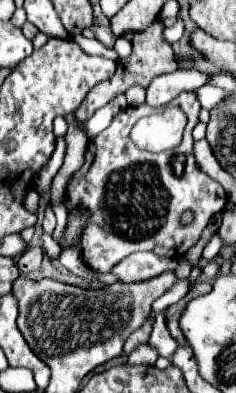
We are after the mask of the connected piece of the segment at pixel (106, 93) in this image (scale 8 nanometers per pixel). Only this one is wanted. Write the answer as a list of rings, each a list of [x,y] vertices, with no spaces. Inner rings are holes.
[[[157,20],[155,24],[151,24],[151,28],[147,28],[147,32],[135,34],[135,38],[133,38],[133,54],[125,60],[125,66],[117,66],[115,78],[105,80],[101,86],[95,86],[95,88],[87,94],[87,100],[83,100],[83,104],[81,104],[79,110],[75,112],[75,120],[77,120],[77,122],[83,122],[83,120],[91,118],[97,108],[105,106],[115,94],[125,92],[129,86],[133,86],[133,84],[149,86],[155,76],[161,76],[161,74],[167,74],[167,72],[175,72],[175,70],[177,70],[177,68],[175,68],[173,50],[171,50],[171,46],[169,46],[167,42],[163,42],[163,24],[161,24],[161,20]]]

